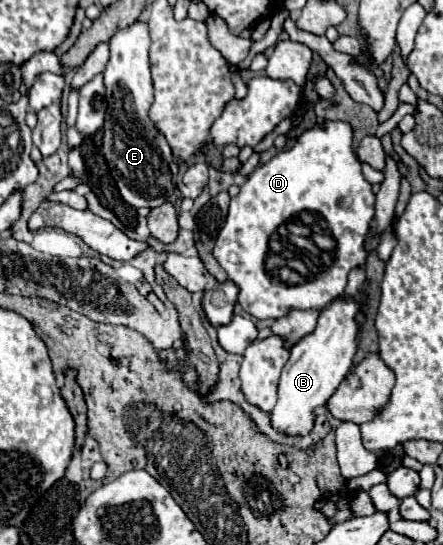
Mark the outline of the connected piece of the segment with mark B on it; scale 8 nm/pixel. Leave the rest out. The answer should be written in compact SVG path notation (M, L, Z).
M363 289L363 299L337 297L321 309L315 329L291 347L291 357L283 367L279 381L279 401L271 411L271 423L275 429L287 435L305 435L311 431L315 409L327 403L353 365L361 341L361 323L355 317L367 315L367 311L367 289Z

